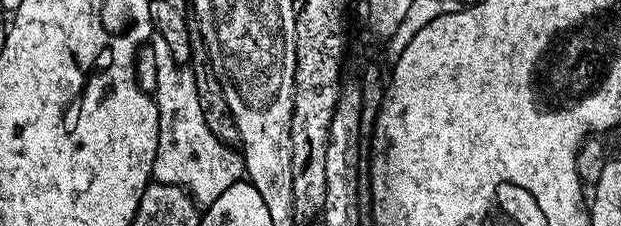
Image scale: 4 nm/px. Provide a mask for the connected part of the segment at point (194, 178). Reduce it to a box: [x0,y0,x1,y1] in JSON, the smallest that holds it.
[151,35,245,205]

